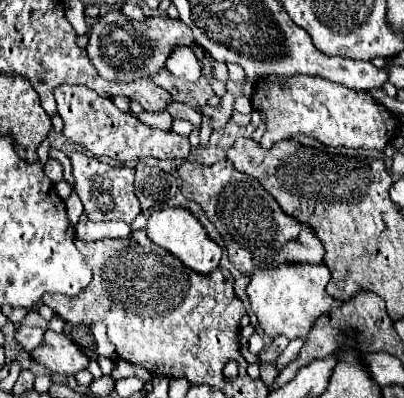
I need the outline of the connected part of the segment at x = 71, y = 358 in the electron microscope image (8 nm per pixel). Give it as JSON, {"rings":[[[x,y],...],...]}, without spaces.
{"rings":[[[46,331],[44,341],[34,351],[30,351],[30,357],[48,371],[60,375],[76,375],[90,363],[90,359],[76,347],[72,339],[54,331]]]}

